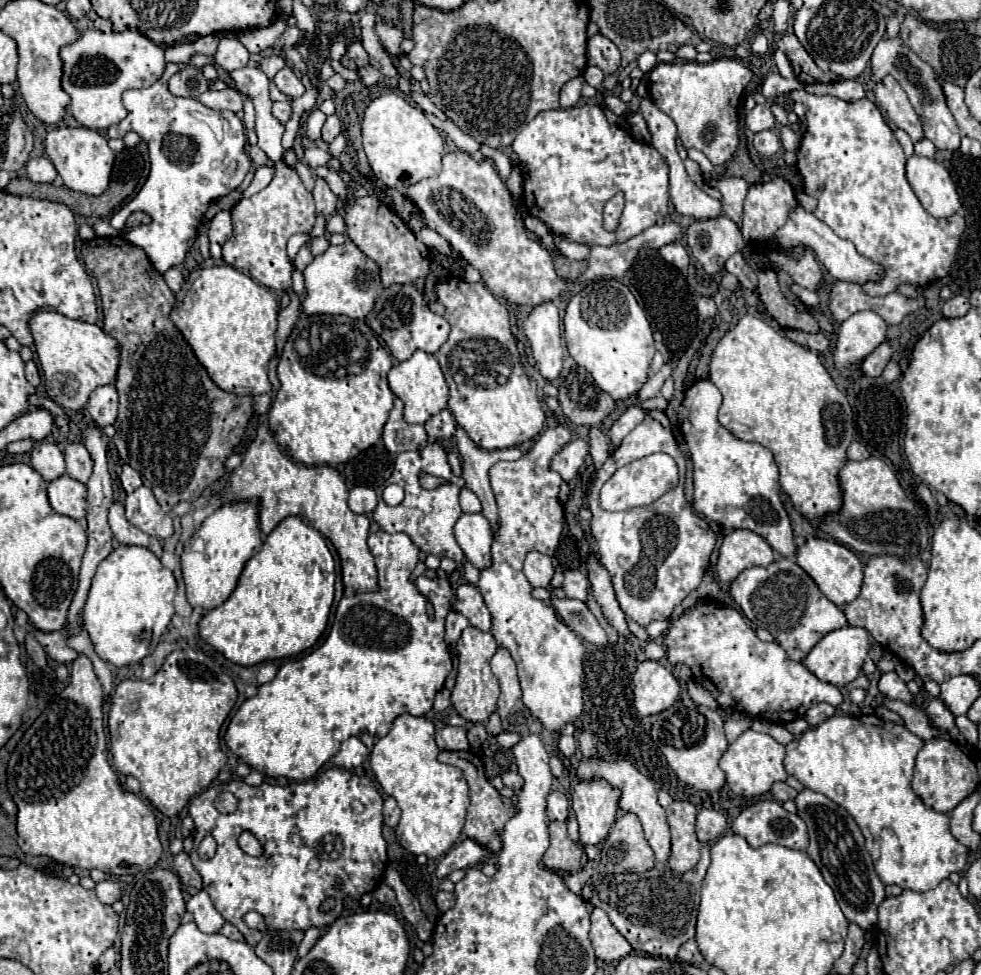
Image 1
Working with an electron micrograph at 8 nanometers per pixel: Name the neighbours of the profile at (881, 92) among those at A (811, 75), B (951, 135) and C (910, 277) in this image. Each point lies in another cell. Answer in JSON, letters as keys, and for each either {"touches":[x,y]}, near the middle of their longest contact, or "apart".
{"A":"apart","B":{"touches":[909,101]},"C":{"touches":[882,112]}}

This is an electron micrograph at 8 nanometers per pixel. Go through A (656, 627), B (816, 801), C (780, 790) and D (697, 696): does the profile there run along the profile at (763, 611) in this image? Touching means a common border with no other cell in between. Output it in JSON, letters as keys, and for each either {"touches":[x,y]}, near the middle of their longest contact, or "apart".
{"A":"apart","B":"apart","C":"apart","D":"apart"}

